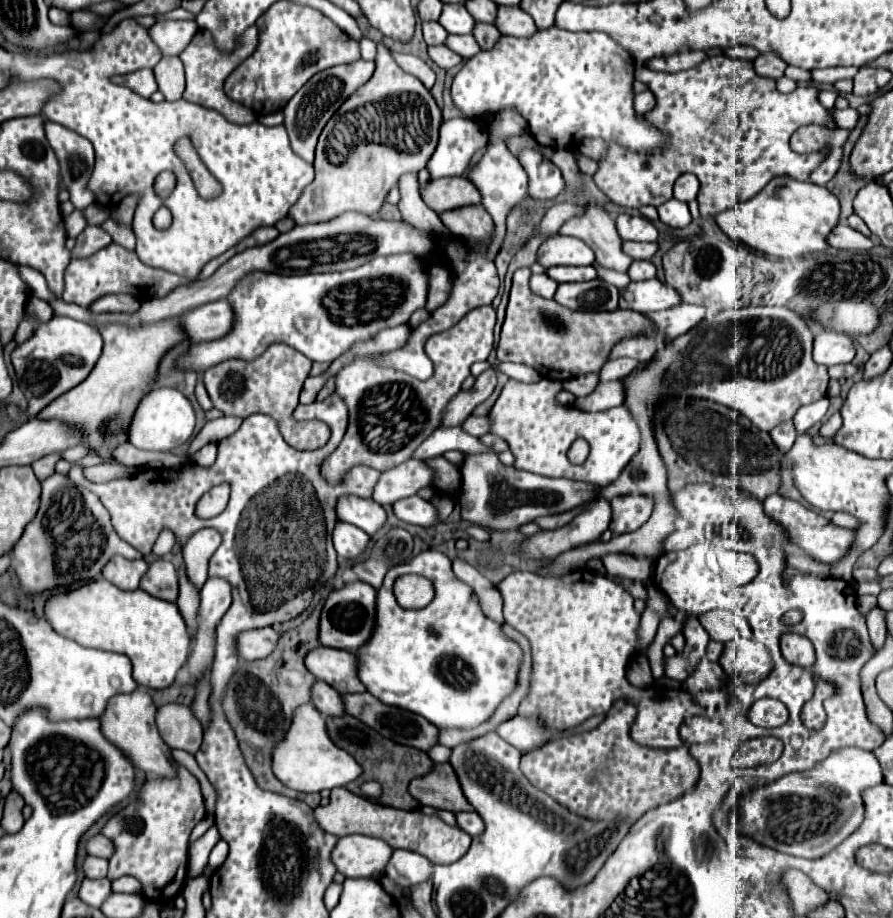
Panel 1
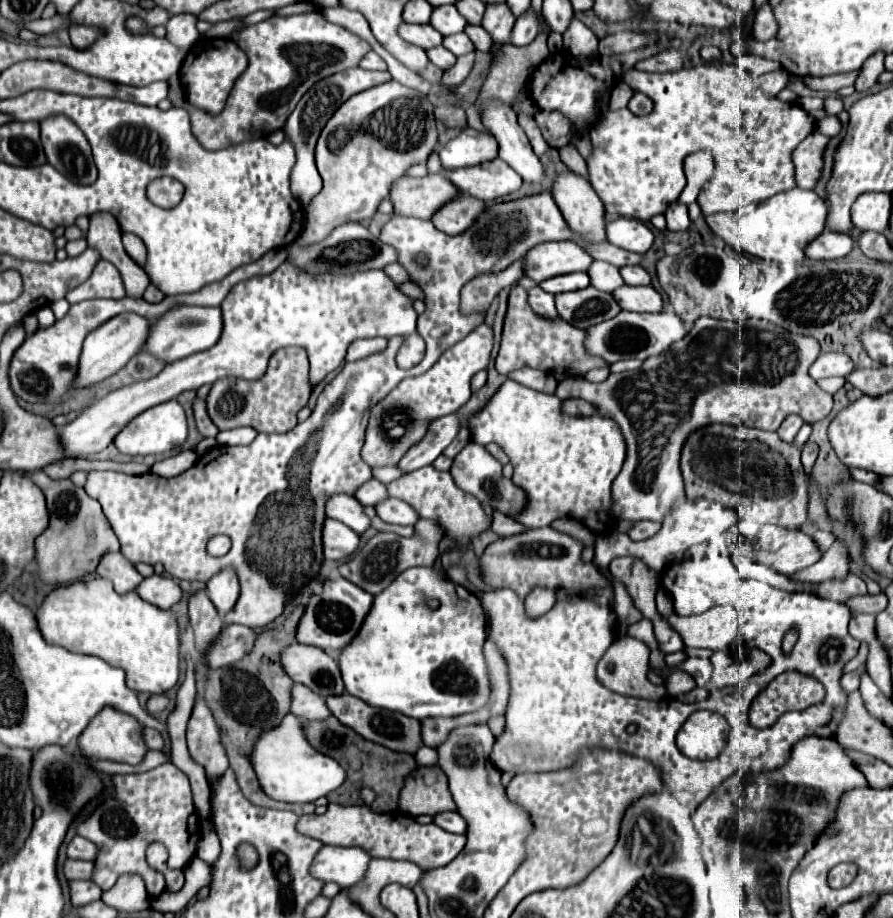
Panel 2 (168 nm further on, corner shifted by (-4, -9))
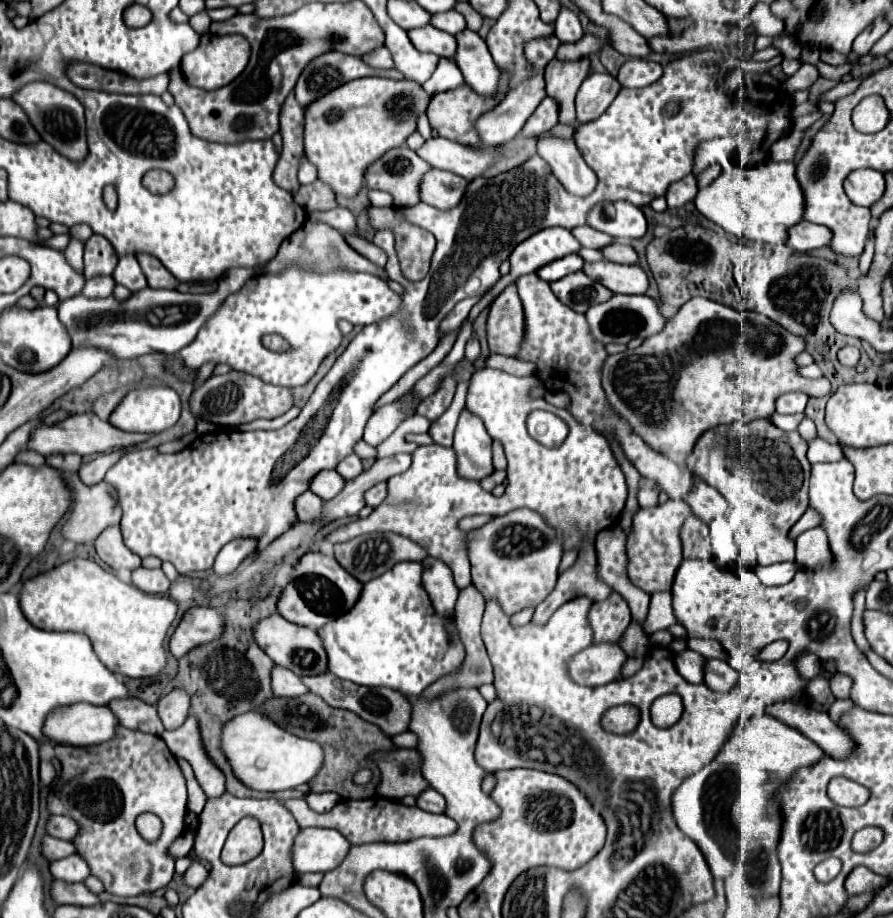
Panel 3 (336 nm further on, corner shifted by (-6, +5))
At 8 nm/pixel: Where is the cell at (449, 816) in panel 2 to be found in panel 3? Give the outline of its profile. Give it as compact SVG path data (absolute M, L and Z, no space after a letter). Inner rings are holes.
M427 788L425 792L421 792L421 794L417 796L417 806L423 808L425 812L443 814L445 808L447 808L447 802L445 802L445 798L443 798L439 792L435 792L433 788Z

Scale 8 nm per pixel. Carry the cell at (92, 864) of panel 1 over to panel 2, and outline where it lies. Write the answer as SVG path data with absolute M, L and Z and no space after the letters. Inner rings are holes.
M65 860L63 862L63 874L67 880L89 880L93 874L93 862L85 860Z

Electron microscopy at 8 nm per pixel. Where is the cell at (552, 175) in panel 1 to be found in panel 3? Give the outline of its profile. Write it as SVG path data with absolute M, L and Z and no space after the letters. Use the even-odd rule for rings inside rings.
M467 30L457 36L457 66L463 72L465 84L469 84L479 96L497 98L499 96L499 80L501 70L493 62L485 40Z

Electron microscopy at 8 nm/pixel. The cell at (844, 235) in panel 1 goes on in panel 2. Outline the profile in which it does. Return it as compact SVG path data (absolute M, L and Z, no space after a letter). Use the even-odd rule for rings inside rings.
M821 232L809 246L805 246L805 256L809 260L837 260L845 258L853 248L853 240L845 234L835 232Z

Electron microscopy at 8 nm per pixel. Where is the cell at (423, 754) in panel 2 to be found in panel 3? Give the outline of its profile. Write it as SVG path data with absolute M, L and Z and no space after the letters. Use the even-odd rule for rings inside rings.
M405 732L405 734L395 736L395 746L399 746L399 748L415 748L417 746L417 734Z

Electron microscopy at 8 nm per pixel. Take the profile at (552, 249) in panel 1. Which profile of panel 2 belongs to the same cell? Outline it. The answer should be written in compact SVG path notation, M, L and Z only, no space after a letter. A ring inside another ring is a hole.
M547 242L525 254L525 276L533 282L543 282L553 276L585 272L593 258L575 242Z

